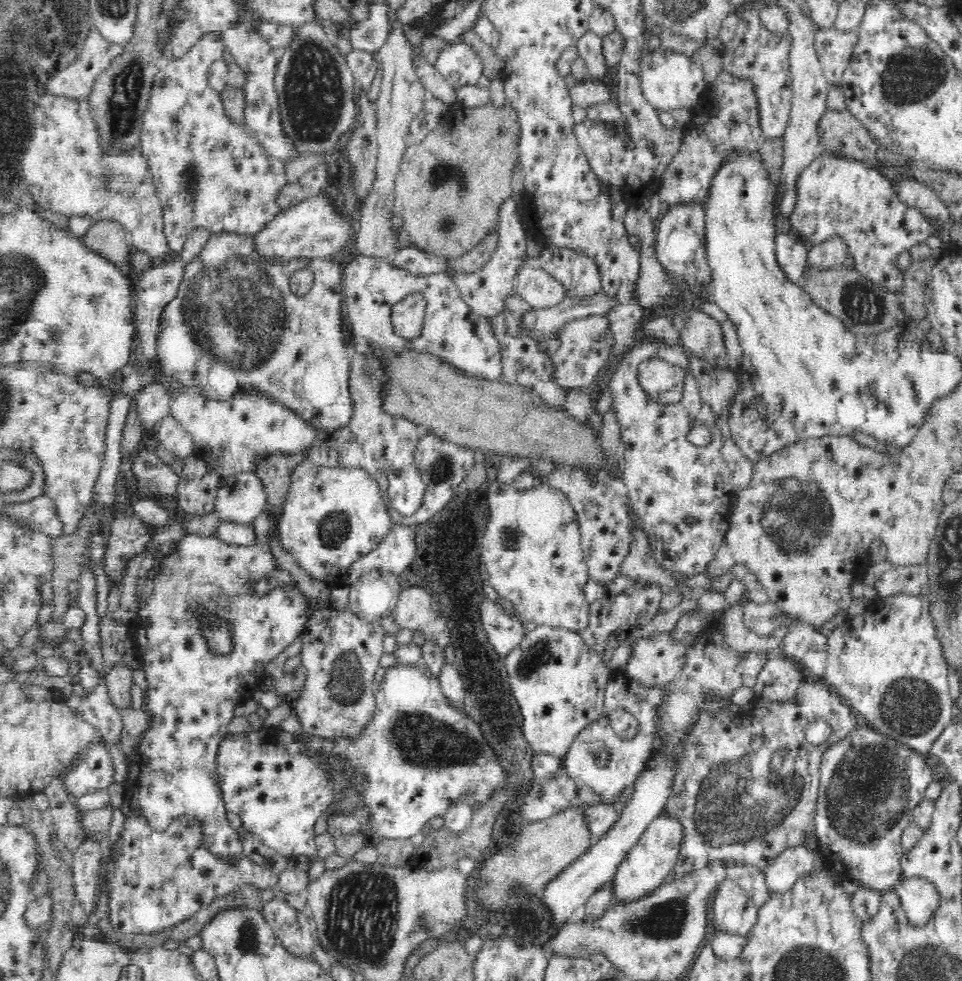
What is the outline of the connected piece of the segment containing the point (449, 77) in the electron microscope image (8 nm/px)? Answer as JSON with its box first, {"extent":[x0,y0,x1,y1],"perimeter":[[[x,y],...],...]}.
{"extent":[431,42,482,90],"perimeter":[[[463,42],[447,44],[431,64],[454,90],[473,86],[482,76],[480,57]]]}

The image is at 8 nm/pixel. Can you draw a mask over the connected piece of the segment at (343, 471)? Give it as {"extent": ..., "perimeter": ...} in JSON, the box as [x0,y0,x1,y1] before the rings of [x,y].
{"extent":[250,458,392,582],"perimeter":[[[308,458],[292,470],[287,496],[280,508],[277,510],[267,504],[262,513],[254,516],[250,526],[254,531],[254,542],[278,543],[286,554],[296,559],[300,568],[305,569],[314,579],[324,582],[348,574],[353,562],[374,550],[382,536],[392,527],[386,504],[383,504],[382,488],[373,480],[372,474],[351,467],[320,468]]]}

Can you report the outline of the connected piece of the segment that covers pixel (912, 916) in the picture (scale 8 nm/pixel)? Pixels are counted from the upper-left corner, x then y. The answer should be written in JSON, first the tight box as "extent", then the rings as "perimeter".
{"extent":[897,878,941,925],"perimeter":[[[924,878],[902,881],[897,886],[902,907],[912,925],[928,925],[940,908],[941,893],[931,880]]]}

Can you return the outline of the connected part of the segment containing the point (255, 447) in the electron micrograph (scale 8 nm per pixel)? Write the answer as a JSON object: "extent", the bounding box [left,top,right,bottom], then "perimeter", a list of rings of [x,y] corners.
{"extent":[171,387,319,478],"perimeter":[[[194,387],[184,389],[186,389],[185,394],[176,396],[171,415],[192,436],[195,443],[195,454],[200,456],[208,464],[210,471],[216,473],[220,478],[235,473],[254,472],[253,463],[260,456],[280,453],[292,456],[307,452],[319,434],[319,431],[304,419],[276,403],[270,403],[270,399],[259,398],[257,392],[252,392],[250,396],[242,394],[232,402],[220,403],[202,398],[202,395],[198,395],[198,391],[194,391]]]}

